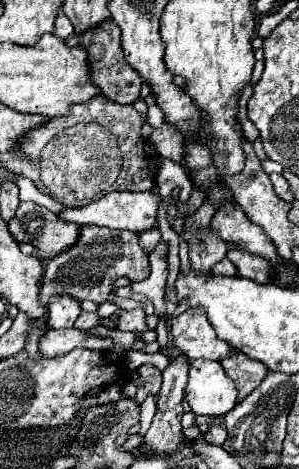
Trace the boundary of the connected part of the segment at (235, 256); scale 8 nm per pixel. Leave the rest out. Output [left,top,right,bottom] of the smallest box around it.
[227,250,271,284]

